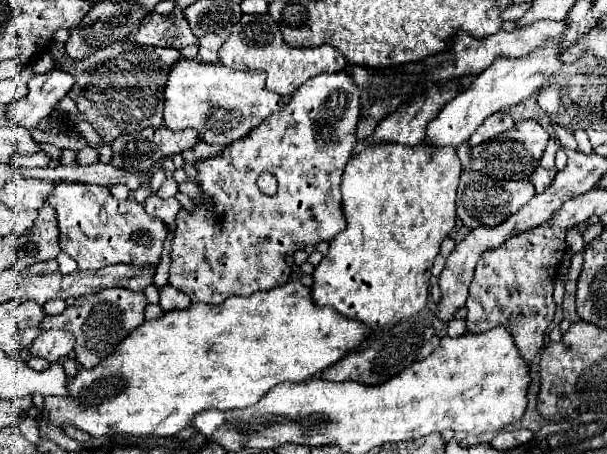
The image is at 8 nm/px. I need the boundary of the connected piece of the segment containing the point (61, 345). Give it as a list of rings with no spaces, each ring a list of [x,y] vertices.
[[[43,331],[29,349],[31,355],[43,357],[49,363],[57,363],[71,351],[73,351],[73,335],[65,331]]]

